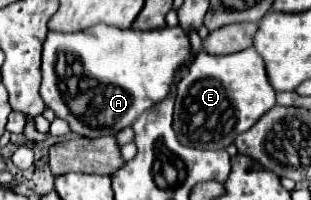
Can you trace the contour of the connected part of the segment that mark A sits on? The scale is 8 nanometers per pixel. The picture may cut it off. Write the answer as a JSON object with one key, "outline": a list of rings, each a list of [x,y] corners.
{"outline":[[[94,25],[78,33],[50,31],[42,49],[42,87],[40,95],[58,119],[68,121],[70,129],[82,137],[116,135],[130,127],[144,111],[164,101],[172,93],[174,75],[194,61],[192,47],[184,29],[162,27],[152,31],[118,29],[110,25]]]}

